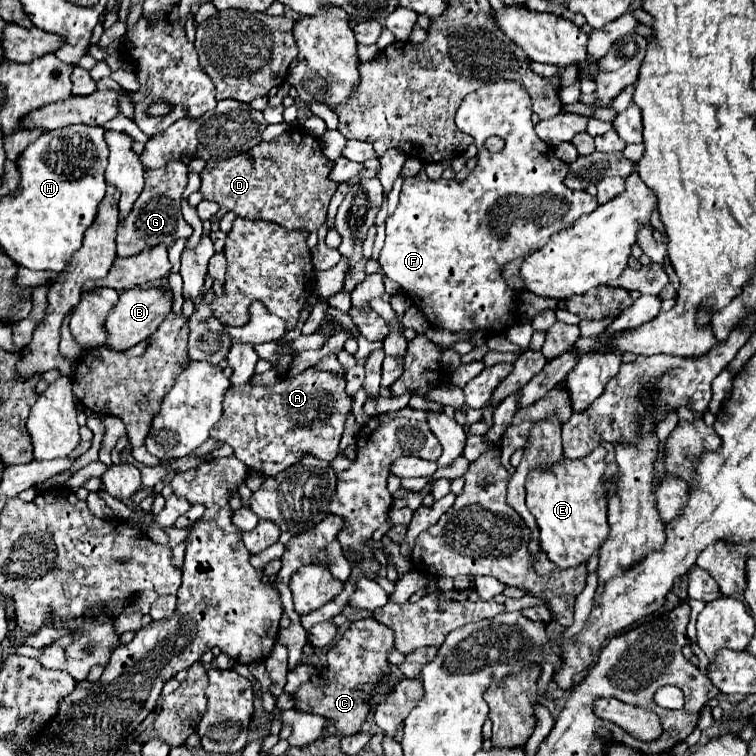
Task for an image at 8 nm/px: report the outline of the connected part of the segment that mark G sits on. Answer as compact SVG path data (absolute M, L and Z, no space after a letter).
M172 161L162 169L148 169L144 173L146 187L136 199L130 215L122 219L118 225L118 237L116 237L118 257L132 257L132 255L138 255L142 249L148 249L154 245L172 247L176 239L192 235L192 227L184 221L180 213L180 195L186 187L186 175L188 175L188 169L182 161Z

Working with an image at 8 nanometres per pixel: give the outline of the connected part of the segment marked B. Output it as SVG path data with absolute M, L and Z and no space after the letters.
M150 287L150 289L128 289L120 295L116 307L110 311L110 317L106 319L106 331L108 331L108 345L116 351L130 349L132 345L144 341L158 329L158 325L166 319L166 313L172 313L174 305L174 293L172 289L162 287Z

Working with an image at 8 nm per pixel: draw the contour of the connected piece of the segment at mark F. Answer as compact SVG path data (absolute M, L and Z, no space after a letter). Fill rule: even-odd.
M514 81L486 83L478 91L468 93L456 113L458 129L472 135L478 147L480 161L474 171L470 171L464 181L404 179L400 203L394 215L386 219L386 243L378 261L384 275L404 289L404 293L420 307L434 327L448 329L452 333L508 331L514 323L518 323L518 299L516 291L502 275L504 265L518 257L528 257L546 245L554 233L568 229L580 215L598 207L598 199L590 193L572 191L564 185L566 171L570 167L566 161L554 157L549 146L537 136L531 121L532 113L531 99L522 85ZM504 130L506 147L500 153L490 153L484 147L484 141L492 135L504 137Z

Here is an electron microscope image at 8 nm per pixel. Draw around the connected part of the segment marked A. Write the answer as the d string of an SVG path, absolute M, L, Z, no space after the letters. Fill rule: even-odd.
M310 367L276 385L230 387L222 421L210 431L210 437L228 443L242 463L266 477L288 469L304 453L332 461L338 455L344 419L352 409L352 397L346 395L344 385L334 373Z

